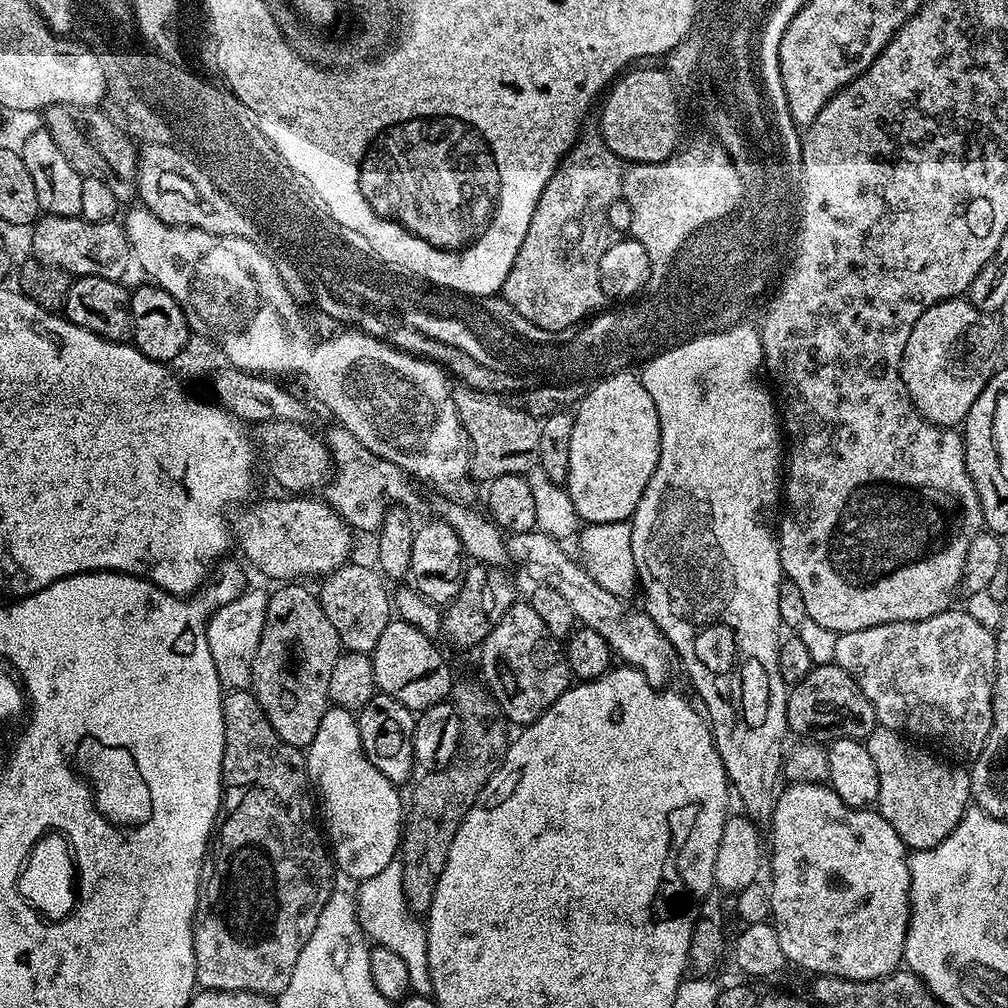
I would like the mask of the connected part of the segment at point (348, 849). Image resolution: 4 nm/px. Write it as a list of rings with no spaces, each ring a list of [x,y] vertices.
[[[332,706],[322,714],[306,759],[308,779],[322,805],[322,824],[335,867],[353,882],[368,880],[397,857],[406,811],[405,805],[400,805],[401,789],[364,756],[357,717],[345,708]]]

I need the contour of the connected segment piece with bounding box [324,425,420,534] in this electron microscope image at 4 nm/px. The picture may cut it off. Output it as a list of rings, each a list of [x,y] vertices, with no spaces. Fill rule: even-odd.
[[[340,425],[332,426],[332,429],[324,434],[324,441],[332,456],[334,467],[324,496],[327,503],[347,521],[350,528],[358,532],[360,530],[377,533],[388,508],[397,506],[414,510],[419,504],[420,498],[407,473],[368,450],[345,428]]]

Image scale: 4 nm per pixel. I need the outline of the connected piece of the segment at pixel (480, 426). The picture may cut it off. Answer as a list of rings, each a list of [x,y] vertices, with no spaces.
[[[465,386],[457,387],[452,398],[456,403],[456,413],[460,415],[460,425],[468,435],[468,471],[477,481],[487,482],[502,474],[524,474],[537,463],[540,429],[537,417],[523,407],[507,404],[504,401],[507,399],[499,395]]]

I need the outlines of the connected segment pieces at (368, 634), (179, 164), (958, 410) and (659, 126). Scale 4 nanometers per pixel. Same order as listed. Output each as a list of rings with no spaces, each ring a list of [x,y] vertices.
[[[355,562],[343,564],[323,577],[321,584],[324,585],[318,588],[322,610],[326,618],[330,618],[334,630],[338,630],[341,645],[348,650],[371,650],[394,618],[394,600],[384,589],[385,577],[372,568]]]
[[[145,143],[139,145],[138,155],[142,157],[142,162],[136,162],[134,192],[137,197],[140,195],[139,203],[149,208],[158,218],[167,224],[185,224],[187,228],[206,230],[210,234],[253,235],[254,225],[245,212],[216,203],[215,186],[210,178],[199,175],[190,156],[184,156],[170,146]]]
[[[966,298],[943,300],[925,310],[916,319],[915,326],[910,330],[910,338],[900,354],[900,378],[908,397],[912,399],[913,408],[932,424],[941,424],[944,428],[959,425],[964,421],[974,398],[978,398],[978,394],[993,374],[992,359],[994,361],[997,359],[1000,347],[999,323],[988,318],[983,324],[980,321],[982,319],[980,309],[971,299],[964,299]]]
[[[644,66],[625,71],[609,87],[598,129],[605,144],[619,157],[635,162],[664,162],[673,157],[680,144],[680,110],[673,79],[665,69],[640,67]]]

